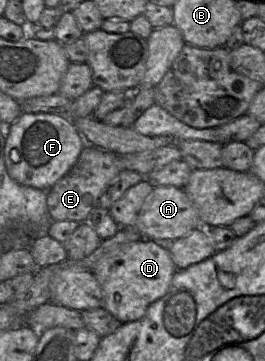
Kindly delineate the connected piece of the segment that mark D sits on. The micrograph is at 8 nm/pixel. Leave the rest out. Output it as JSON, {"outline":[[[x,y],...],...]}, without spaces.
{"outline":[[[141,239],[119,246],[98,261],[93,274],[103,293],[103,308],[122,324],[141,319],[153,302],[163,297],[169,290],[177,268],[166,244]]]}

